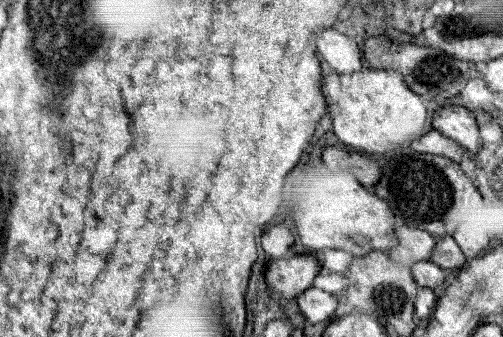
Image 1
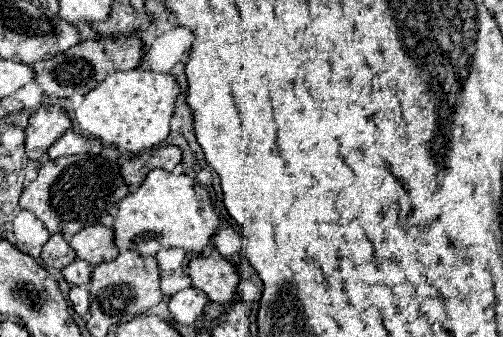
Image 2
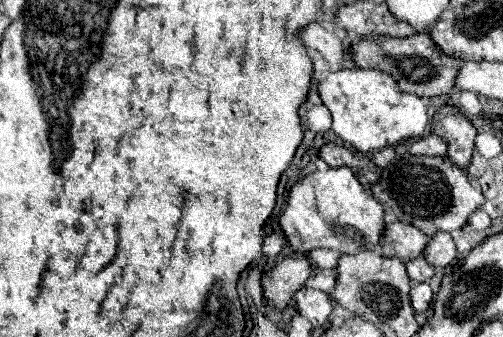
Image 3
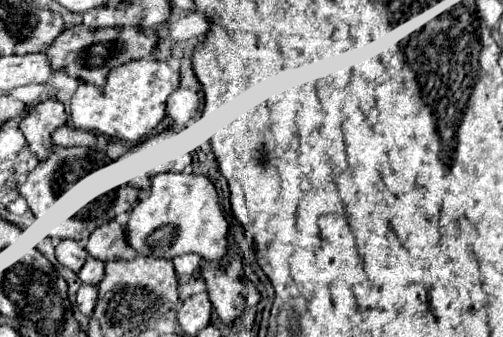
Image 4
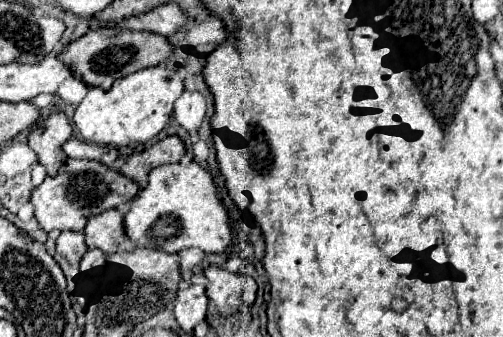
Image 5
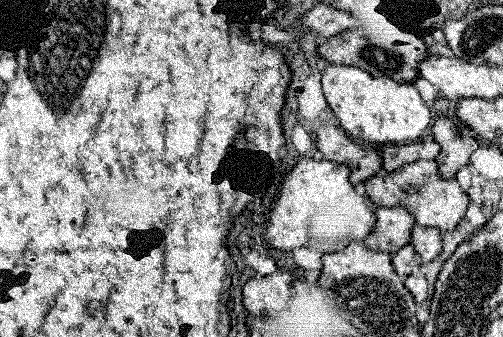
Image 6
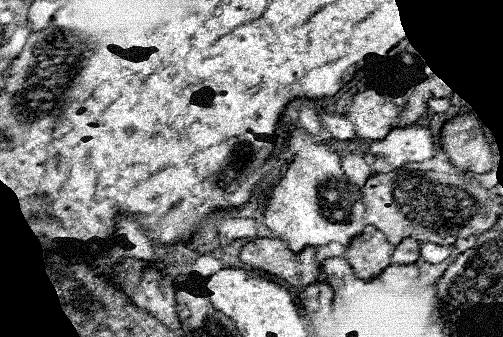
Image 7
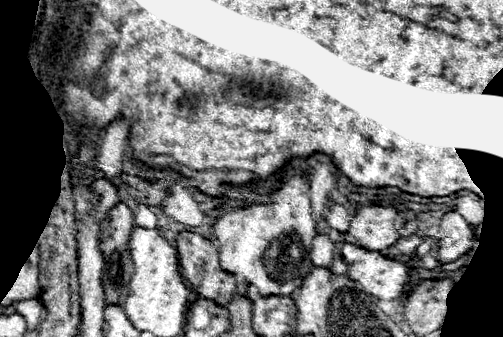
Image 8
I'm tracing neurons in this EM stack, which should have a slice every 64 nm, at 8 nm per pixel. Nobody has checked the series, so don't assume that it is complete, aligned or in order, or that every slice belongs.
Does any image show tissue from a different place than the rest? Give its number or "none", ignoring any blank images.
none

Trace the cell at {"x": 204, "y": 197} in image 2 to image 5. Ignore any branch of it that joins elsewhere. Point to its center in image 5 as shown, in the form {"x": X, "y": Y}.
{"x": 180, "y": 209}

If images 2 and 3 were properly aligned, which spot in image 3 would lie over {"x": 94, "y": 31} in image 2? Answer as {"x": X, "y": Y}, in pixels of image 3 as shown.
{"x": 408, "y": 31}

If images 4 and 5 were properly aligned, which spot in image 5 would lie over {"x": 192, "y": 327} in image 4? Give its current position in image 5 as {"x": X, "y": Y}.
{"x": 188, "y": 320}

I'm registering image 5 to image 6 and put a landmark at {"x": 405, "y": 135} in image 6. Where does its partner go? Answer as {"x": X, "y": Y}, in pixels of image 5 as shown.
{"x": 97, "y": 135}

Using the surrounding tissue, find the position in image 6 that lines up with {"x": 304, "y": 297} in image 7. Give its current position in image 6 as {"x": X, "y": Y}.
{"x": 388, "y": 149}

